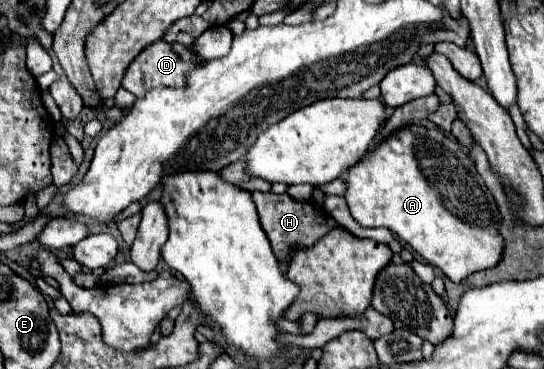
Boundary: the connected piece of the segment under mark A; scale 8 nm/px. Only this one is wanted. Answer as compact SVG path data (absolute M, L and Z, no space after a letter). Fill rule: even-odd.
M409 125L393 133L385 143L375 147L363 161L347 173L347 205L351 215L363 227L387 227L403 243L411 245L427 263L439 267L451 281L461 283L475 271L491 269L503 253L503 237L499 235L501 213L483 177L475 169L475 161L465 149L449 139L441 129L425 129Z

